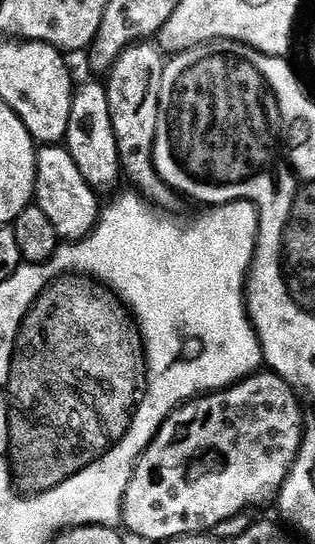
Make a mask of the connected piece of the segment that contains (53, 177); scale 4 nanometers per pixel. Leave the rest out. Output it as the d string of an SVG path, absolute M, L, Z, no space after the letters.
M51 143L40 148L37 153L37 197L47 218L53 223L60 238L74 243L91 236L101 217L101 208L96 190L85 181L73 155L68 148L59 143Z

